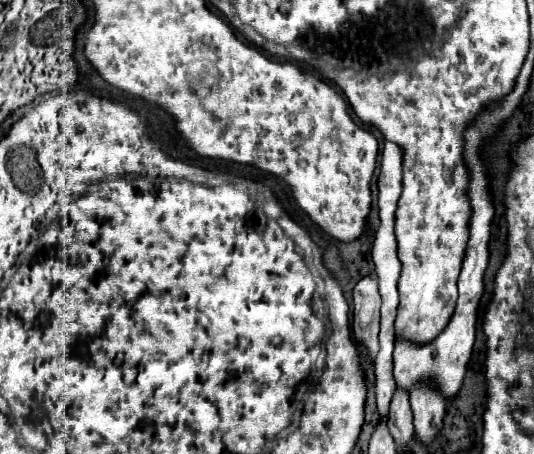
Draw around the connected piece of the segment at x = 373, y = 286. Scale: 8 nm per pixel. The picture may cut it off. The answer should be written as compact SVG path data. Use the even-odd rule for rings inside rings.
M366 276L354 286L354 320L352 330L358 344L368 352L370 362L378 354L378 330L380 330L380 294L376 276Z

